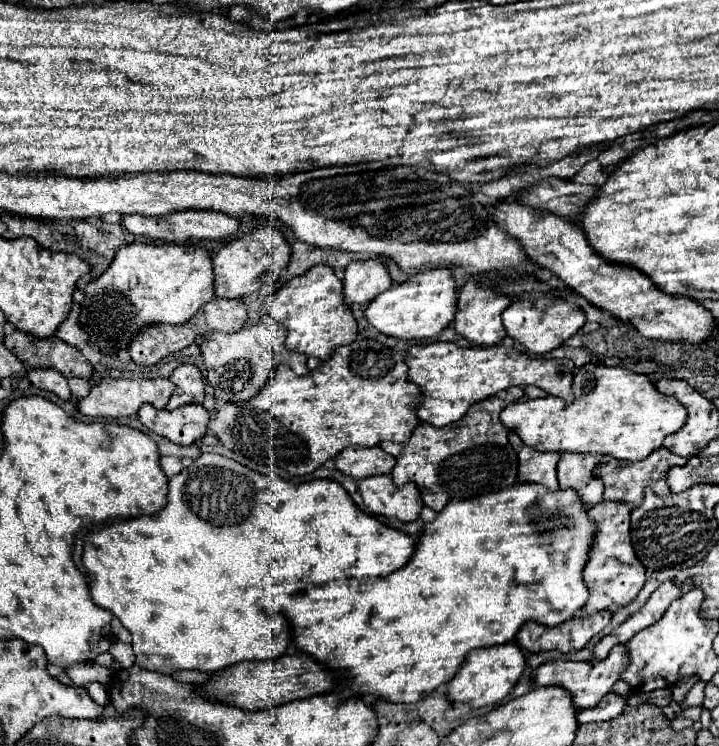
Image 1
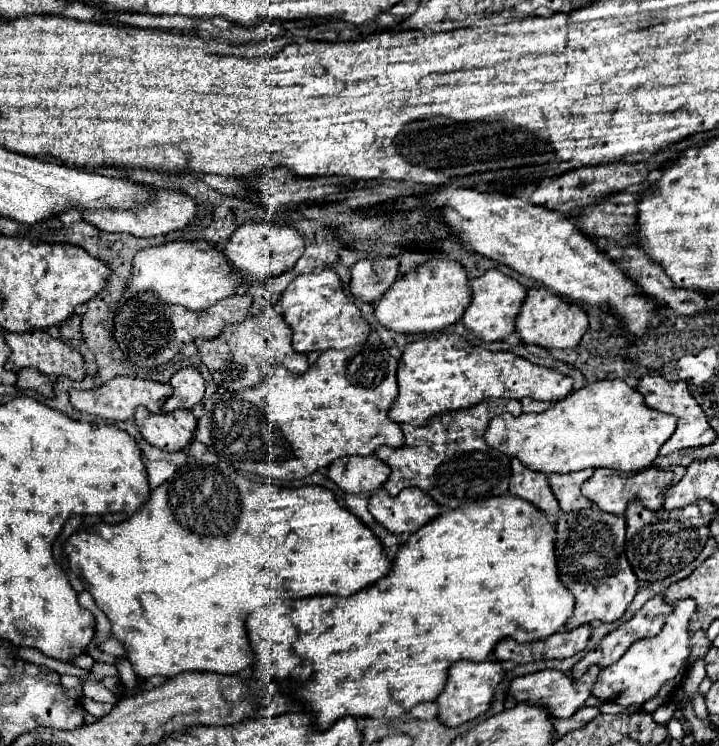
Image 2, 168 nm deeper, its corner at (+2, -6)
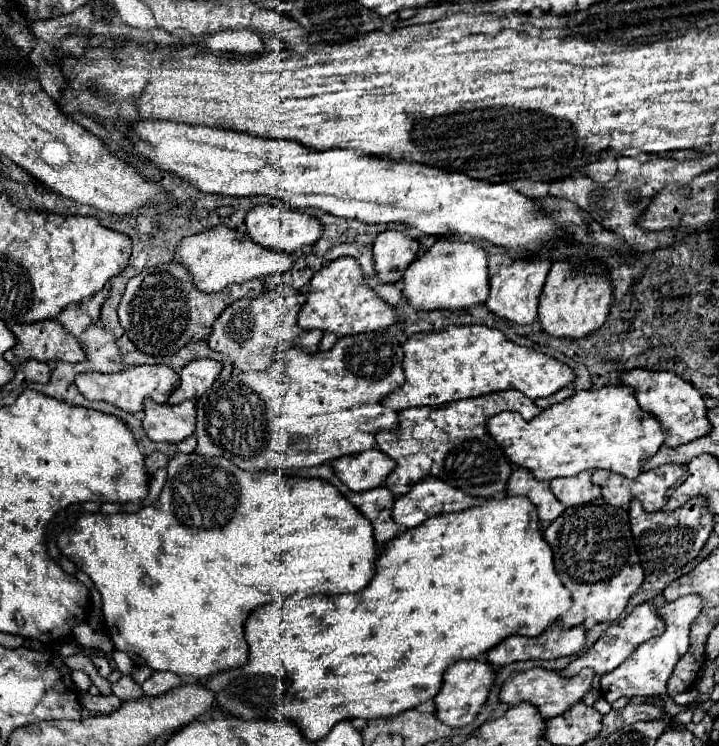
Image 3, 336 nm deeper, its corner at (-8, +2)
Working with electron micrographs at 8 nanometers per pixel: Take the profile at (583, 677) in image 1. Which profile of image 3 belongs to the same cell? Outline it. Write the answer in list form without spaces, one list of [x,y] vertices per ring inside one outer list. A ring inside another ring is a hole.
[[[536,666],[532,670],[526,670],[526,672],[520,672],[520,674],[514,674],[512,678],[508,678],[500,690],[500,700],[508,702],[508,704],[530,702],[542,712],[544,718],[554,718],[558,714],[564,714],[578,702],[582,702],[582,696],[590,690],[592,680],[594,680],[594,670],[588,670],[588,668],[582,670],[578,676],[564,678],[556,670],[546,670],[546,668]]]

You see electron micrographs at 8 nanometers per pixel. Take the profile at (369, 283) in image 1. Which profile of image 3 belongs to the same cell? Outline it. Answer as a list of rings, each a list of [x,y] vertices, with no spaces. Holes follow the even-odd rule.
[[[394,230],[378,234],[374,242],[374,270],[380,282],[398,282],[418,254],[418,240]]]

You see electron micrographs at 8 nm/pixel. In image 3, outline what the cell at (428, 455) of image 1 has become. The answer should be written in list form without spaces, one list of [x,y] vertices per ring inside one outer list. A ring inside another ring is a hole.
[[[518,390],[492,392],[478,398],[456,400],[438,408],[418,406],[400,410],[400,428],[398,432],[378,432],[378,448],[384,450],[392,460],[396,460],[394,472],[388,476],[386,486],[396,494],[406,494],[408,490],[394,490],[398,486],[412,486],[414,482],[436,476],[444,482],[460,488],[462,492],[474,496],[476,500],[486,500],[502,496],[514,468],[498,468],[498,452],[478,452],[478,442],[482,442],[482,432],[486,430],[488,418],[504,410],[534,408],[534,416],[540,408]],[[466,444],[474,448],[466,448]]]

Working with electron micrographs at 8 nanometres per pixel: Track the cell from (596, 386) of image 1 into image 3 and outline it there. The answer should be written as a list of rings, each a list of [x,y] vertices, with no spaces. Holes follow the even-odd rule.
[[[610,384],[580,390],[564,402],[544,408],[530,422],[518,412],[500,412],[488,420],[488,434],[502,446],[510,462],[528,468],[538,480],[574,476],[586,468],[606,468],[636,478],[642,462],[652,458],[668,438],[658,418],[638,406],[630,386]]]

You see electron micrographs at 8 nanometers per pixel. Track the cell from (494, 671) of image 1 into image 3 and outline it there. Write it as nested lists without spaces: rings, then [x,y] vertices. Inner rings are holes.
[[[460,660],[460,662],[454,662],[452,666],[448,666],[440,694],[434,698],[438,720],[448,724],[448,726],[454,726],[454,728],[474,722],[476,714],[480,712],[480,706],[488,698],[488,692],[494,684],[494,678],[496,678],[494,668],[482,660]]]

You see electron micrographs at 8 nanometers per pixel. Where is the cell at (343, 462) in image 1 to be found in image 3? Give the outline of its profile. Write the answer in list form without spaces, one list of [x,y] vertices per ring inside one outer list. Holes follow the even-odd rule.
[[[378,448],[358,454],[346,454],[332,462],[336,476],[354,492],[364,492],[382,486],[394,466],[396,462]]]

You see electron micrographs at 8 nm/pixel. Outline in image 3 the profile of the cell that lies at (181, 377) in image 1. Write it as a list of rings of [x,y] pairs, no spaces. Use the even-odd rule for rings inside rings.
[[[192,360],[180,370],[180,386],[168,398],[168,404],[200,398],[218,378],[222,364],[216,360]]]

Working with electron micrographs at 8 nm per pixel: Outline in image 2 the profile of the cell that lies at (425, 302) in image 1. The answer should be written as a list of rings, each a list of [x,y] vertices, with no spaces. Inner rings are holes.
[[[430,260],[398,278],[376,306],[376,318],[394,332],[422,334],[444,330],[462,320],[464,310],[472,302],[466,268],[456,260]]]

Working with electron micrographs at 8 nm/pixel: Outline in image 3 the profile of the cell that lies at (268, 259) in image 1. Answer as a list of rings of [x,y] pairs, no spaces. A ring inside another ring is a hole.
[[[264,204],[264,206],[256,206],[254,210],[248,212],[246,216],[246,236],[268,250],[280,250],[286,254],[294,254],[296,250],[302,250],[304,246],[314,246],[320,236],[322,236],[322,224],[304,214],[304,212],[292,212],[284,206],[272,206],[272,204]]]

